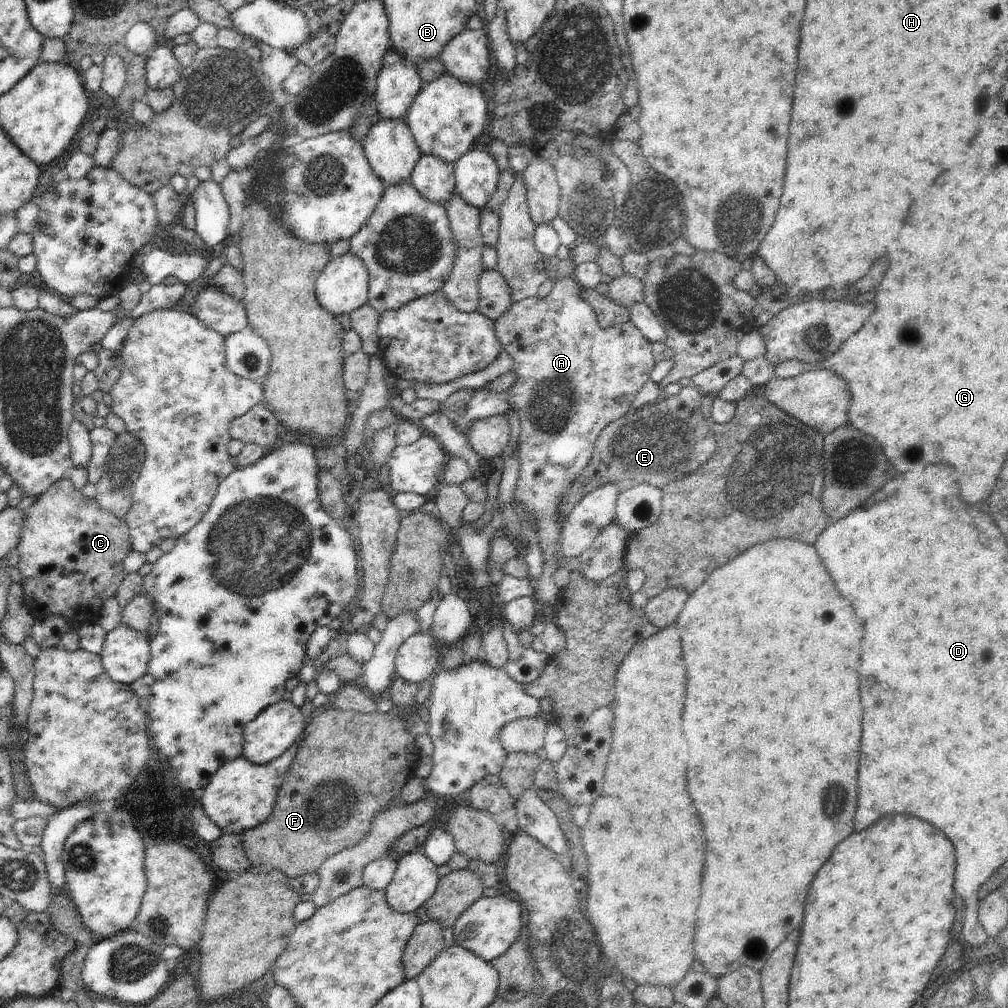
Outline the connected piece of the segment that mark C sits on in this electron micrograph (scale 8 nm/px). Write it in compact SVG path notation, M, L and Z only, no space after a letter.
M69 478L55 482L26 511L21 539L17 549L20 556L17 568L26 608L36 621L60 615L73 627L82 623L98 622L102 605L115 596L117 588L128 574L123 567L125 556L132 551L127 522L101 509L96 499L86 498L74 488Z

